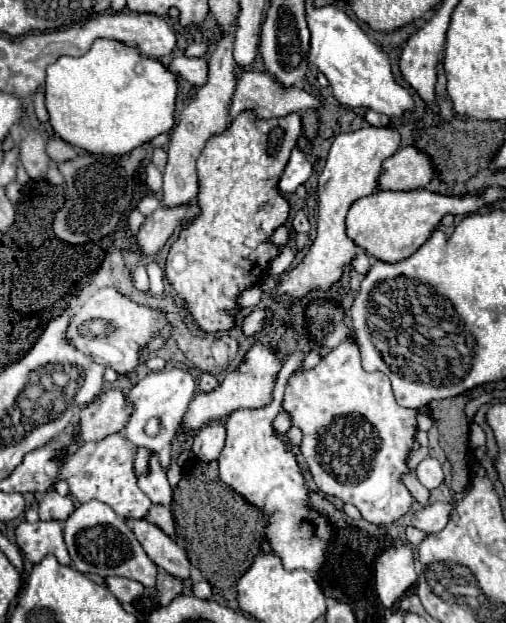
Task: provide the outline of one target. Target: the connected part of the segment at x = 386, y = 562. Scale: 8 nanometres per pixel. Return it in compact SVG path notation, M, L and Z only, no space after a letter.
M409 545L387 547L375 563L375 589L385 607L393 607L417 581L413 551Z

